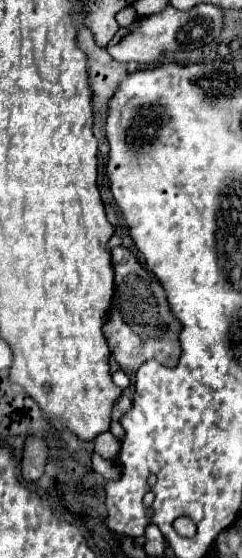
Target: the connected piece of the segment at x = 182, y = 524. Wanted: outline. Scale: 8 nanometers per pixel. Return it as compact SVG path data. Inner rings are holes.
M179 517L173 523L175 531L183 537L193 537L196 534L196 525L188 517Z

